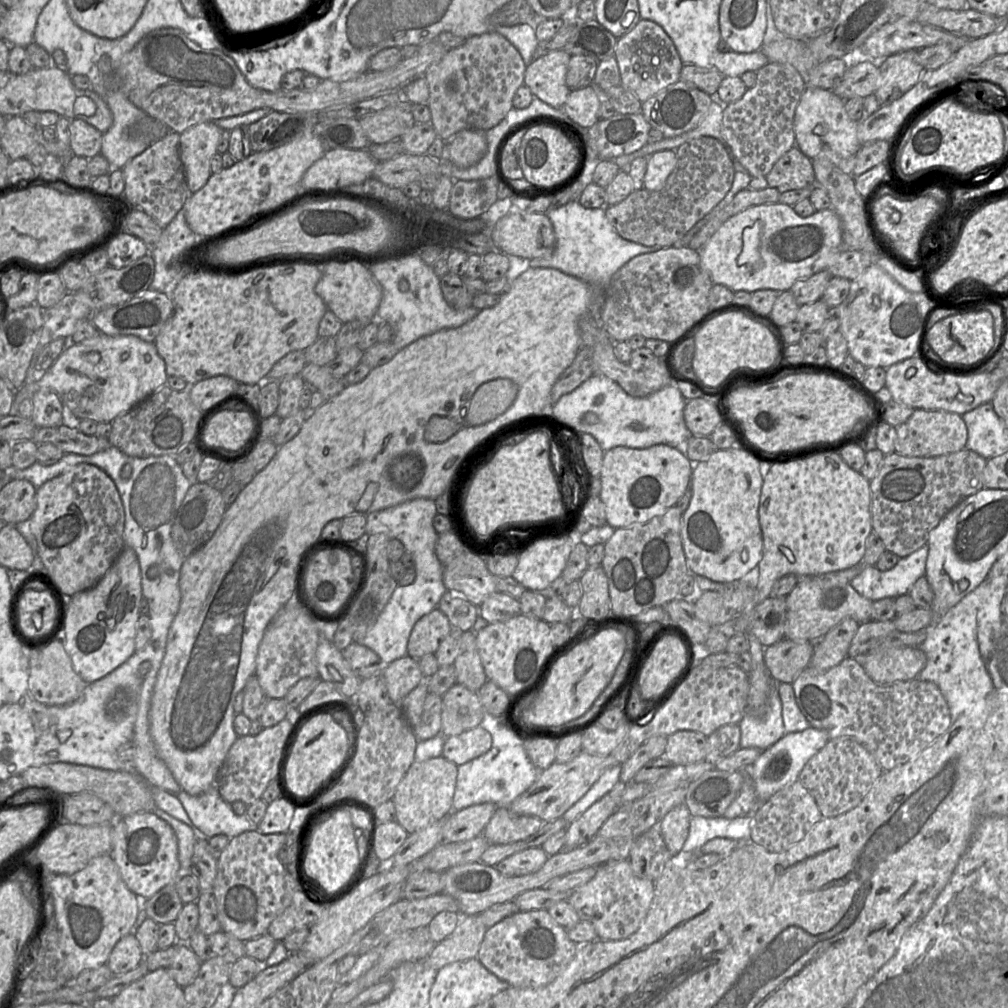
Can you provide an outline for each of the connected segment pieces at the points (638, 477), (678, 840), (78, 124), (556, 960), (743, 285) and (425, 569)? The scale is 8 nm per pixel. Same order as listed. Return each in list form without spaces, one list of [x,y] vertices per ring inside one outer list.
[[[657,444],[649,448],[629,448],[616,446],[604,452],[600,472],[600,499],[605,506],[606,522],[613,528],[625,528],[641,525],[652,518],[663,515],[686,491],[691,480],[690,460],[681,450],[666,444]]]
[[[685,804],[669,811],[658,825],[658,829],[671,855],[681,852],[688,838],[691,814]]]
[[[82,119],[70,120],[70,147],[73,155],[87,159],[100,153],[103,133]]]
[[[546,909],[518,911],[487,928],[478,950],[477,959],[509,986],[538,988],[552,982],[577,953],[577,945],[567,936],[567,929],[559,925]]]
[[[766,203],[751,206],[725,221],[698,251],[701,268],[713,284],[726,286],[733,292],[768,289],[789,291],[799,279],[824,270],[831,258],[843,249],[840,220],[833,209],[815,211],[808,217],[799,216],[792,206],[783,203]]]
[[[415,498],[367,515],[366,533],[369,536],[385,533],[401,541],[405,551],[413,556],[416,571],[416,578],[410,585],[396,587],[375,624],[361,640],[361,644],[373,650],[384,665],[407,655],[408,639],[415,623],[437,608],[447,591],[443,583],[443,565],[435,553],[438,533],[433,527],[433,519],[437,513],[435,500]]]

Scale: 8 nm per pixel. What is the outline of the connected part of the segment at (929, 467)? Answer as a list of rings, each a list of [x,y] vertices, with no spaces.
[[[966,448],[936,457],[907,457],[896,452],[885,455],[875,478],[870,481],[872,531],[884,543],[885,550],[906,557],[923,547],[930,532],[958,503],[984,488],[984,469],[987,460]]]

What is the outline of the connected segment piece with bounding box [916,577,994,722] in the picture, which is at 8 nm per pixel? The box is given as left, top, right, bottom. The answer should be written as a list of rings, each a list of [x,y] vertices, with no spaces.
[[[988,577],[942,618],[936,619],[929,627],[920,630],[926,631],[926,639],[919,648],[925,653],[927,662],[916,679],[933,682],[939,687],[948,703],[952,722],[984,700],[994,690],[991,676],[981,657],[977,641],[977,614],[982,605],[982,599],[987,595],[987,580]]]

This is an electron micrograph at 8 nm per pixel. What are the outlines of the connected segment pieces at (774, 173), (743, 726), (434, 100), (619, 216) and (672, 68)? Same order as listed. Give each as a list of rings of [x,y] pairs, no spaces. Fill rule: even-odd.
[[[796,145],[775,162],[765,178],[780,193],[816,185],[812,160]]]
[[[772,681],[766,714],[757,717],[746,713],[738,725],[741,731],[740,748],[766,750],[786,735],[778,682]]]
[[[496,32],[469,37],[461,46],[449,50],[423,75],[429,86],[427,105],[431,112],[431,123],[438,137],[448,141],[461,130],[487,131],[498,125],[513,108],[512,101],[517,89],[524,85],[526,66],[518,50]]]
[[[703,136],[683,143],[675,149],[675,152],[676,166],[661,190],[649,191],[644,188],[634,190],[620,203],[604,207],[606,218],[623,239],[649,247],[670,247],[707,215],[730,190],[735,169],[733,156],[725,142],[711,136]]]
[[[641,18],[630,32],[617,39],[613,55],[618,63],[621,86],[642,103],[680,80],[683,62],[671,38],[653,21]]]

